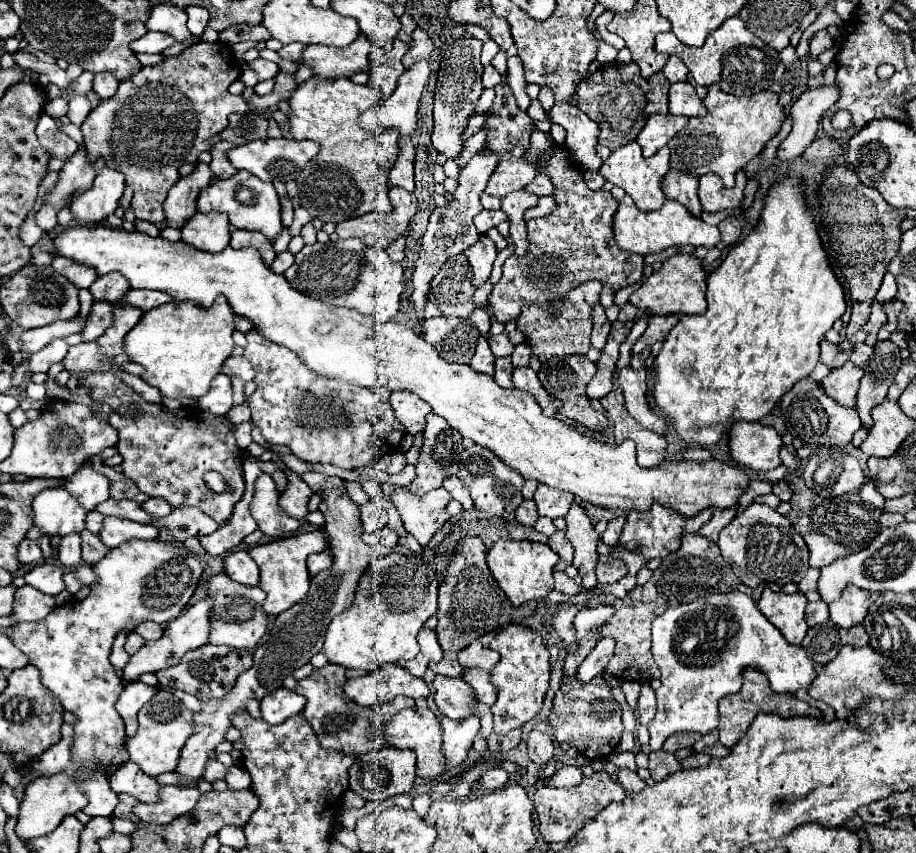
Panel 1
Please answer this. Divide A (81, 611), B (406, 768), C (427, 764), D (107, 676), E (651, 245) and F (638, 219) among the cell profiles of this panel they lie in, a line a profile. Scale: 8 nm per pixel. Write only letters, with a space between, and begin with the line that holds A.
A D
B
C
E F

